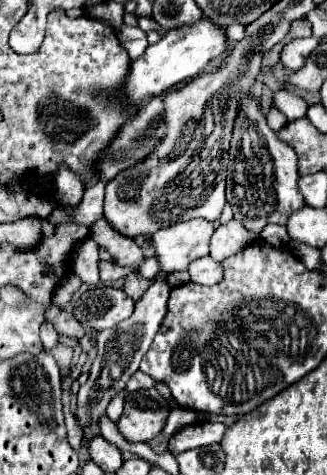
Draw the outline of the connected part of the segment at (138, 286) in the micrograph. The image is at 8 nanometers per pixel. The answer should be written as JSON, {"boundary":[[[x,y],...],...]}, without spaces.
{"boundary":[[[130,273],[130,275],[126,275],[126,279],[124,279],[124,293],[126,293],[132,301],[138,301],[138,299],[142,299],[142,295],[146,293],[148,285],[150,285],[150,279],[140,277],[138,273]]]}

